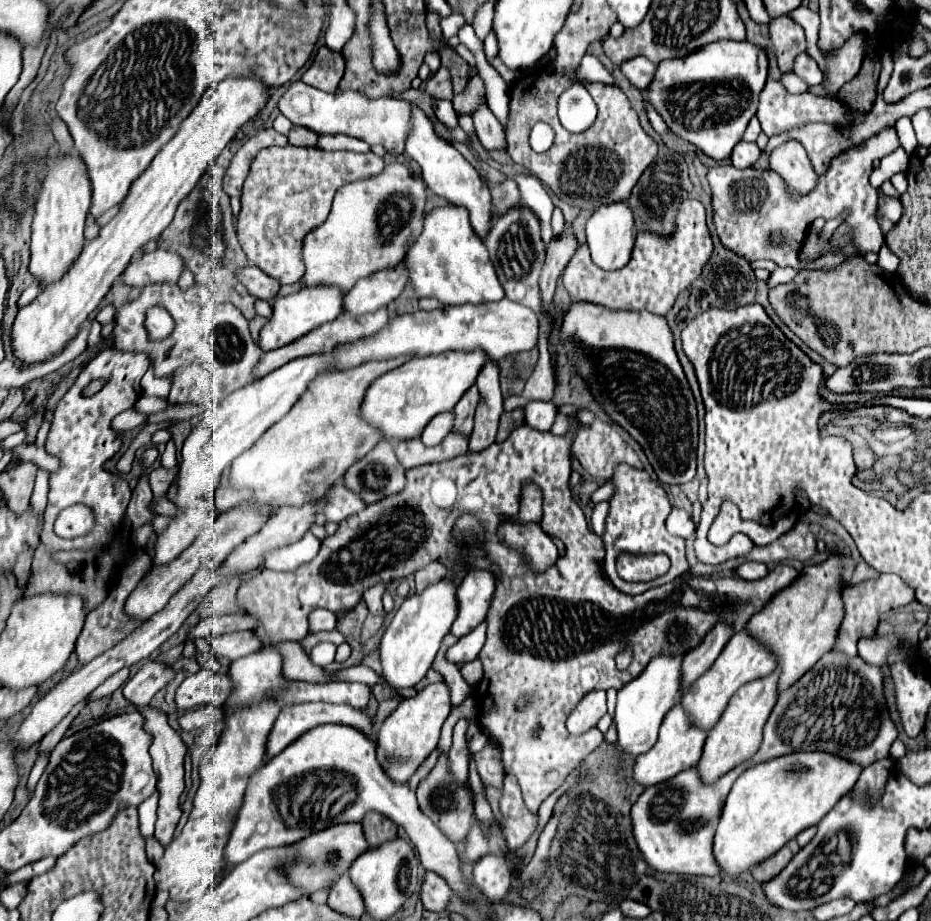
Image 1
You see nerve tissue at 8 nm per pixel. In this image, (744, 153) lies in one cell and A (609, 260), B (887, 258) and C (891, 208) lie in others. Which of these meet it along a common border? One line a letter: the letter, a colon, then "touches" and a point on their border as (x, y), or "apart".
A: apart
B: apart
C: apart

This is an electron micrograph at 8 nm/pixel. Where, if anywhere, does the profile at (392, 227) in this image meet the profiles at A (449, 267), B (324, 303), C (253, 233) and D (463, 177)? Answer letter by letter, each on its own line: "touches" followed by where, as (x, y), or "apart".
A: touches (417, 237)
B: touches (326, 283)
C: touches (328, 214)
D: touches (423, 181)

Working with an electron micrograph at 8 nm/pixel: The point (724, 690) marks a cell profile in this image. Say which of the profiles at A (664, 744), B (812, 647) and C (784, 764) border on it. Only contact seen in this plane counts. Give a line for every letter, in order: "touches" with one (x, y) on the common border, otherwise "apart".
A: touches (691, 719)
B: touches (762, 643)
C: apart

